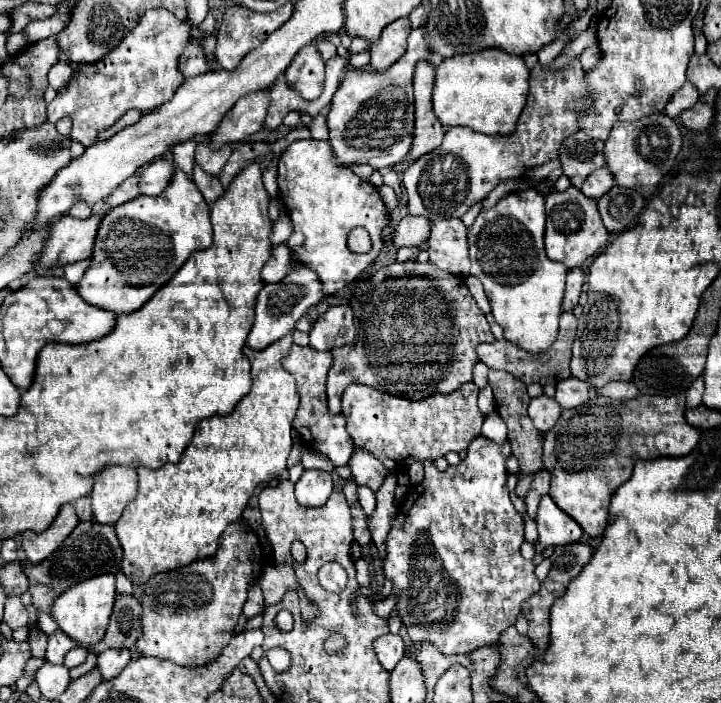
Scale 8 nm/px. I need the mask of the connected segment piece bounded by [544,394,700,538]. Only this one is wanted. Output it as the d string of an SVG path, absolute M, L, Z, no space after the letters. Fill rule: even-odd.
M684 394L676 396L644 396L636 400L610 400L604 396L592 396L586 404L564 410L556 426L544 436L544 468L552 476L550 498L560 510L572 516L588 536L602 536L608 522L608 504L612 494L632 476L634 460L654 460L662 456L686 456L700 440L698 428L684 420Z

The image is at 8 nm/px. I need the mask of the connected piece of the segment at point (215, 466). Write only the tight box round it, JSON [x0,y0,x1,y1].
[114,336,298,584]

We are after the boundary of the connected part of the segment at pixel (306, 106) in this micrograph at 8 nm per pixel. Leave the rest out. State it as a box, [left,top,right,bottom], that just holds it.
[266,80,332,128]

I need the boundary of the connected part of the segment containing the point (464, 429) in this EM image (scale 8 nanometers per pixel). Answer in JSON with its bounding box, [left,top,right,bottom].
[342,382,482,472]

